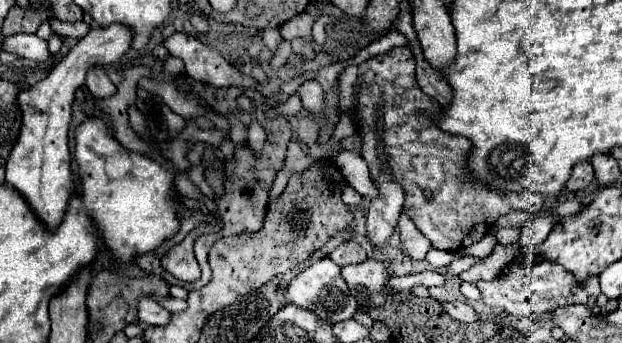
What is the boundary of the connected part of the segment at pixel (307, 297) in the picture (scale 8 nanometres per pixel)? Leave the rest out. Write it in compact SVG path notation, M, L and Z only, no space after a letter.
M329 257L313 263L305 271L301 271L295 279L291 279L285 297L287 297L287 303L297 305L301 309L309 309L309 311L317 313L319 319L329 321L331 325L339 323L339 321L345 321L345 319L351 319L355 315L357 307L359 307L355 297L349 293L349 287L345 285L345 279L341 277L341 267L335 265Z

